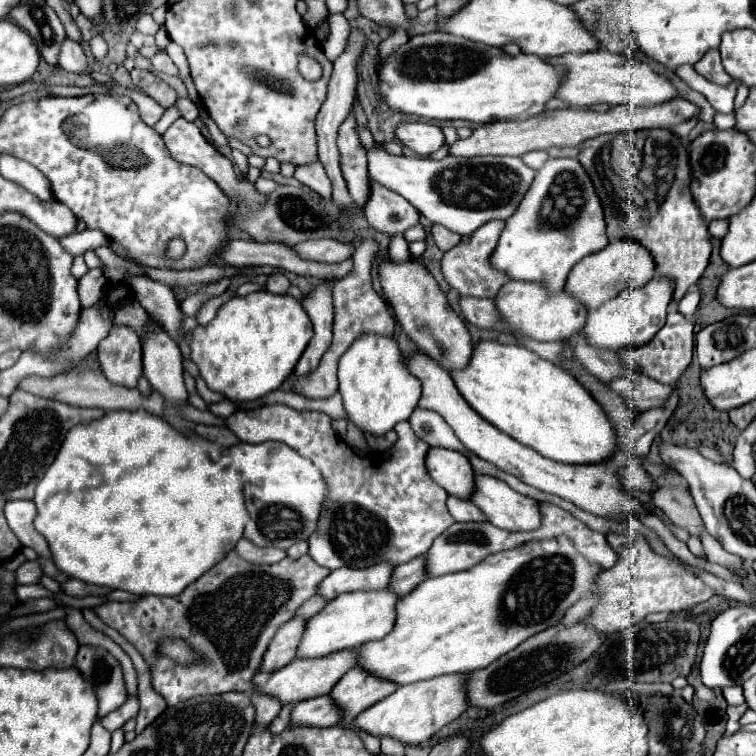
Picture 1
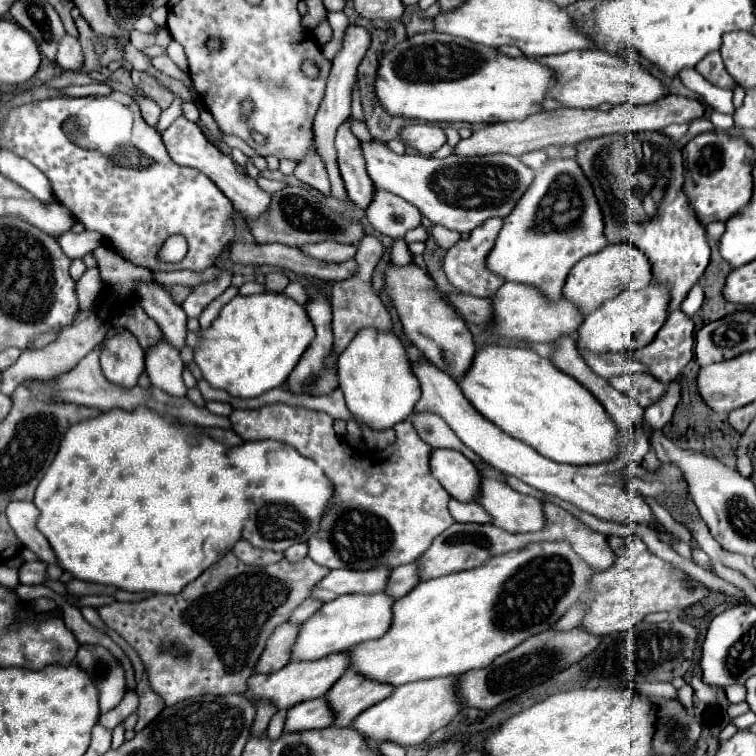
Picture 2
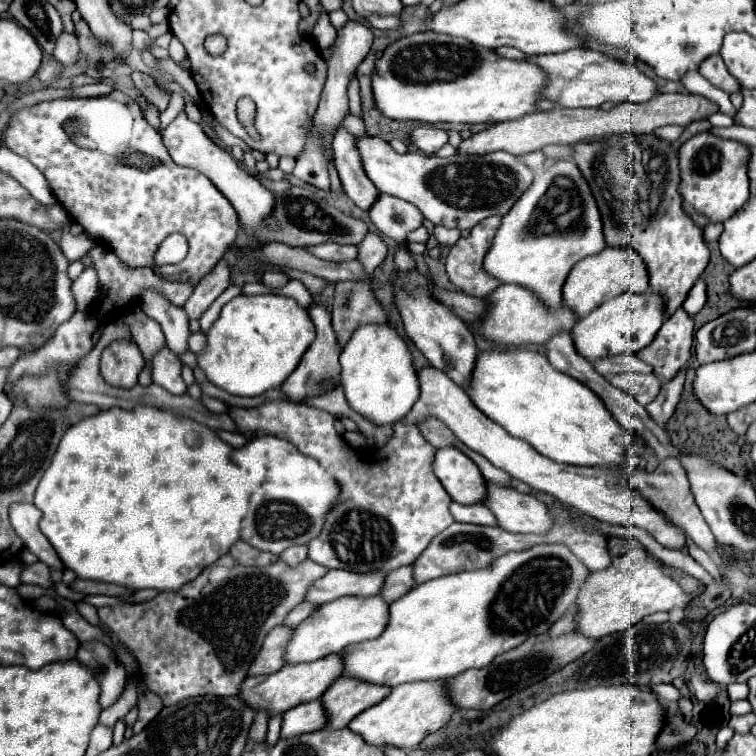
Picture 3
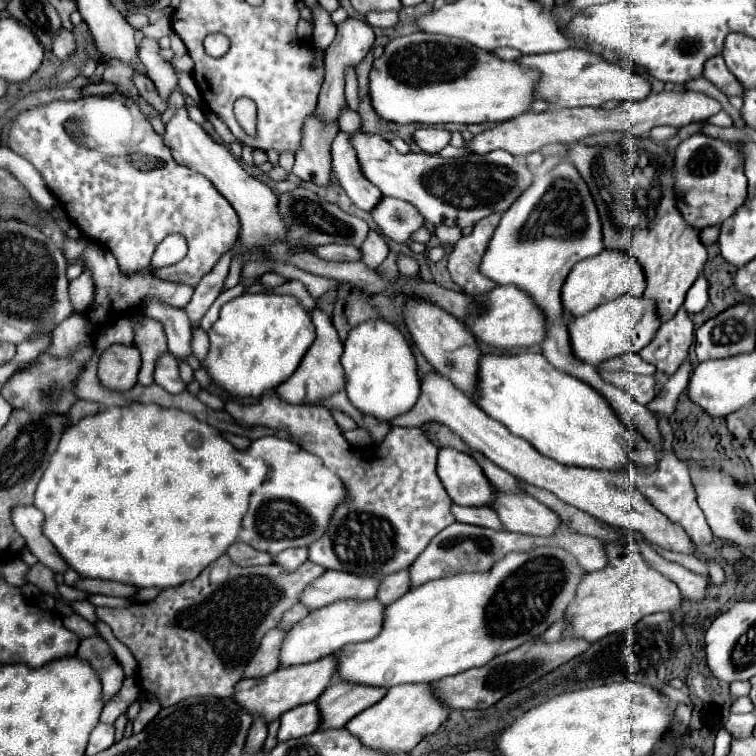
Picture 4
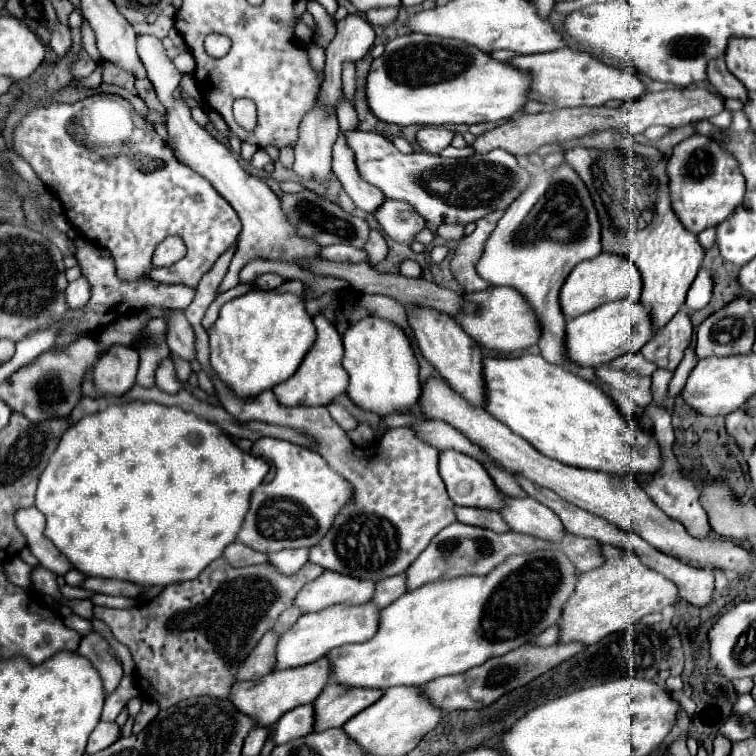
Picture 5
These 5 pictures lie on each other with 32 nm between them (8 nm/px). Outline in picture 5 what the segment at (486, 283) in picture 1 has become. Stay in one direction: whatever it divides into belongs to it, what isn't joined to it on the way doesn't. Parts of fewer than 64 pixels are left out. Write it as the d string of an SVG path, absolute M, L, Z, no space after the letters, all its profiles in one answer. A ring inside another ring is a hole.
M496 210L496 212L490 212L488 216L484 216L482 220L478 220L476 230L470 236L462 238L458 250L452 258L452 272L454 272L456 280L466 288L466 292L478 292L478 290L488 288L488 284L476 274L474 264L478 262L478 258L482 254L486 236L492 232L492 228L496 228L502 214L504 214L504 210Z

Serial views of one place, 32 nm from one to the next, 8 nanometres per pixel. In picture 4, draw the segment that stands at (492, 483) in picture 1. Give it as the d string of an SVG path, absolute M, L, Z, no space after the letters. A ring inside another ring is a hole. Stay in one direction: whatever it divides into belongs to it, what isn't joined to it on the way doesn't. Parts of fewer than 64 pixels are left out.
M496 490L494 504L502 524L510 532L522 532L532 536L554 536L560 528L560 518L536 498L528 494L508 494Z

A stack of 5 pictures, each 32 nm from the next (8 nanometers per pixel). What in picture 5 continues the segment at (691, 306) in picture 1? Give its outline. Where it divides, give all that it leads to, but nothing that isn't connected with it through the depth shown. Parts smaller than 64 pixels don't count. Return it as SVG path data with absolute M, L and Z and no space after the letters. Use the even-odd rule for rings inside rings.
M700 268L696 280L692 282L686 298L686 308L688 310L700 310L712 300L712 290L714 290L714 274L710 268Z

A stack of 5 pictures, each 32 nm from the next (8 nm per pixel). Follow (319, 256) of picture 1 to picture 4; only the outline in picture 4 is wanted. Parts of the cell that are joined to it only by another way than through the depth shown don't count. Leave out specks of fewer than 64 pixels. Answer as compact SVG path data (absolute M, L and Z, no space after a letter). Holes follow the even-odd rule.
M328 244L328 246L316 246L314 254L324 258L324 260L334 260L334 262L352 262L352 260L362 260L360 248L352 246L342 246L342 244Z

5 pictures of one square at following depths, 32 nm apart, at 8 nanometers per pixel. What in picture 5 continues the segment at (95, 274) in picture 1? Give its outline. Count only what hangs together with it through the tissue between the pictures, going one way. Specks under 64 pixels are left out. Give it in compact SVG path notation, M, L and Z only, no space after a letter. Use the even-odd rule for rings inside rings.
M78 278L68 284L66 300L68 300L70 308L82 308L88 302L88 298L90 298L90 288L84 278Z

